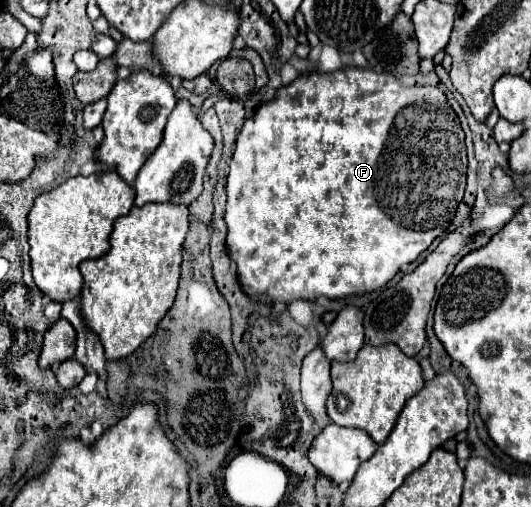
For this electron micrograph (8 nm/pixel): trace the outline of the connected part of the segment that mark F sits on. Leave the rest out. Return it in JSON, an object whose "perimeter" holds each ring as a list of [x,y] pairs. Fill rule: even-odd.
{"perimeter":[[[342,68],[336,72],[314,72],[310,76],[298,76],[292,84],[282,86],[276,90],[274,98],[260,104],[254,114],[244,122],[236,150],[228,164],[228,178],[226,178],[226,214],[224,220],[228,224],[226,236],[226,250],[228,256],[238,266],[238,280],[246,294],[260,302],[262,298],[272,302],[290,304],[294,300],[316,300],[318,296],[326,298],[346,298],[346,296],[360,296],[386,286],[396,272],[404,266],[414,262],[432,242],[436,236],[446,232],[450,226],[458,204],[464,196],[466,186],[466,146],[464,146],[464,132],[460,128],[458,116],[454,114],[452,106],[446,102],[446,96],[436,86],[400,86],[398,78],[390,72],[374,72],[374,70],[360,70],[360,68]],[[280,130],[290,130],[290,138],[282,136]]]}

